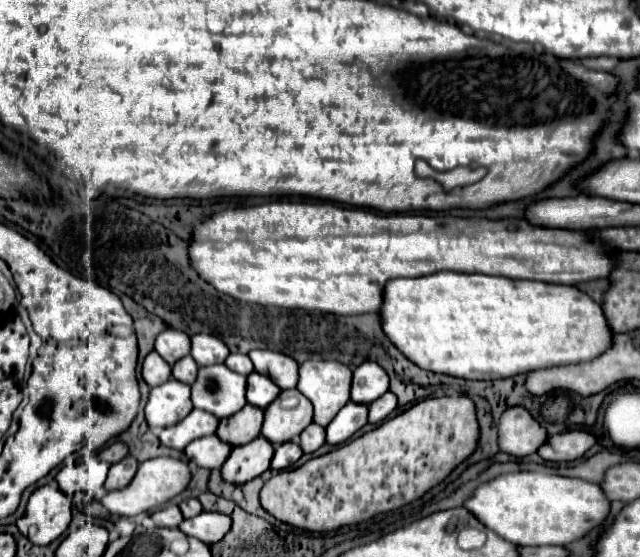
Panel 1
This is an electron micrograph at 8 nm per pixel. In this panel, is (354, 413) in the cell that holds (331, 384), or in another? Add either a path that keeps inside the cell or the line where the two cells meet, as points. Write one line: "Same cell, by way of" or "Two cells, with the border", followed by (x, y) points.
Two cells, with the border (326, 429), (326, 426), (332, 422), (336, 414), (351, 401)

